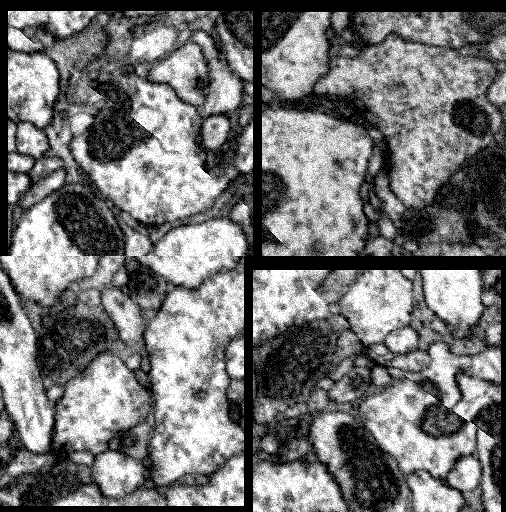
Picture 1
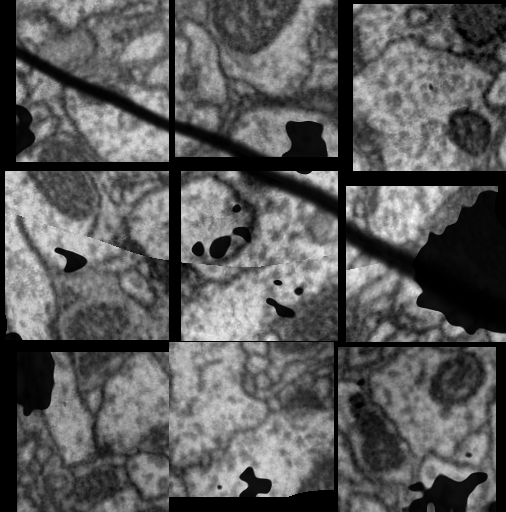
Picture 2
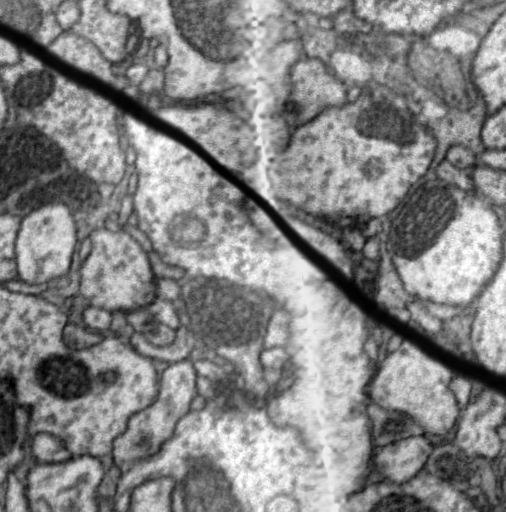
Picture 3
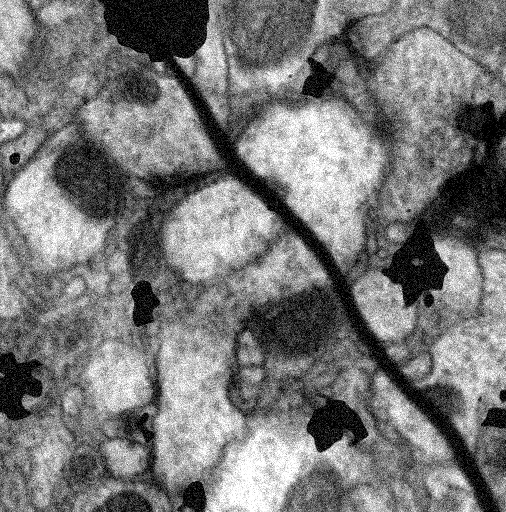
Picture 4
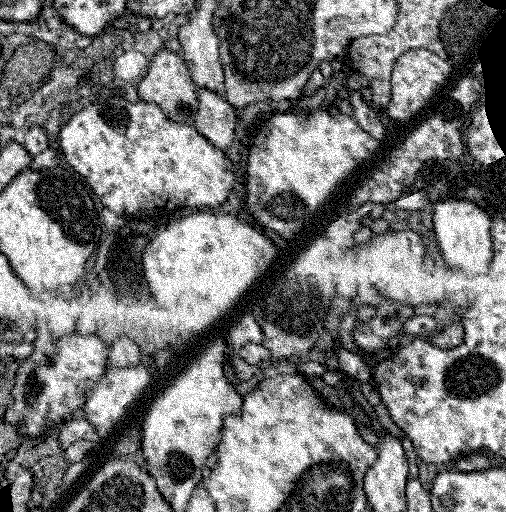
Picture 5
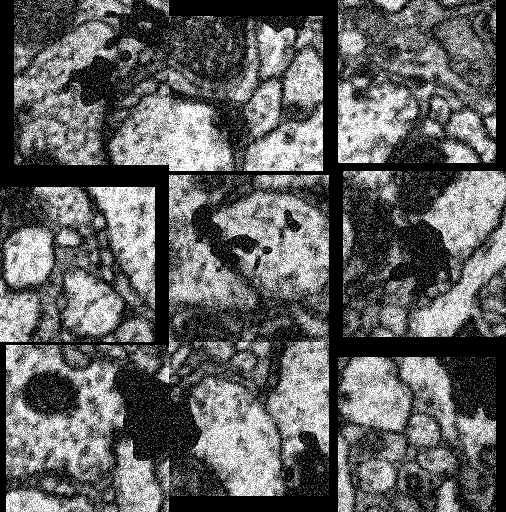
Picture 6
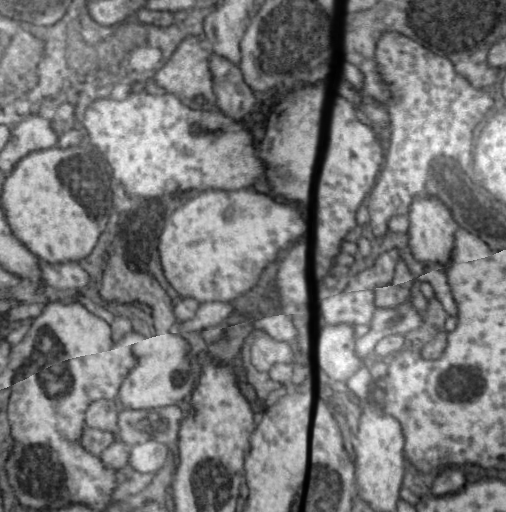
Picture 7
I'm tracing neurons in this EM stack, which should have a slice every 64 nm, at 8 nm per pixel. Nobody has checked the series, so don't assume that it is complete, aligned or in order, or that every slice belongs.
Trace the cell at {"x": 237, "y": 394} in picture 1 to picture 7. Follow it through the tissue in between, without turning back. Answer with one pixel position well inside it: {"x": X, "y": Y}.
{"x": 282, "y": 373}

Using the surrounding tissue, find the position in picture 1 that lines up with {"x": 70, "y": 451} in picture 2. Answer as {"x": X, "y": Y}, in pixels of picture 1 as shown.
{"x": 35, "y": 449}

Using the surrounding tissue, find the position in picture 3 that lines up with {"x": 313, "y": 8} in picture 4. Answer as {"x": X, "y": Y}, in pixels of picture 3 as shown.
{"x": 171, "y": 9}

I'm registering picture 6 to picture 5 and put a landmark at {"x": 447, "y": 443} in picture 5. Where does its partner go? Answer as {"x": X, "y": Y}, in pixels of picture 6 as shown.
{"x": 81, "y": 461}

